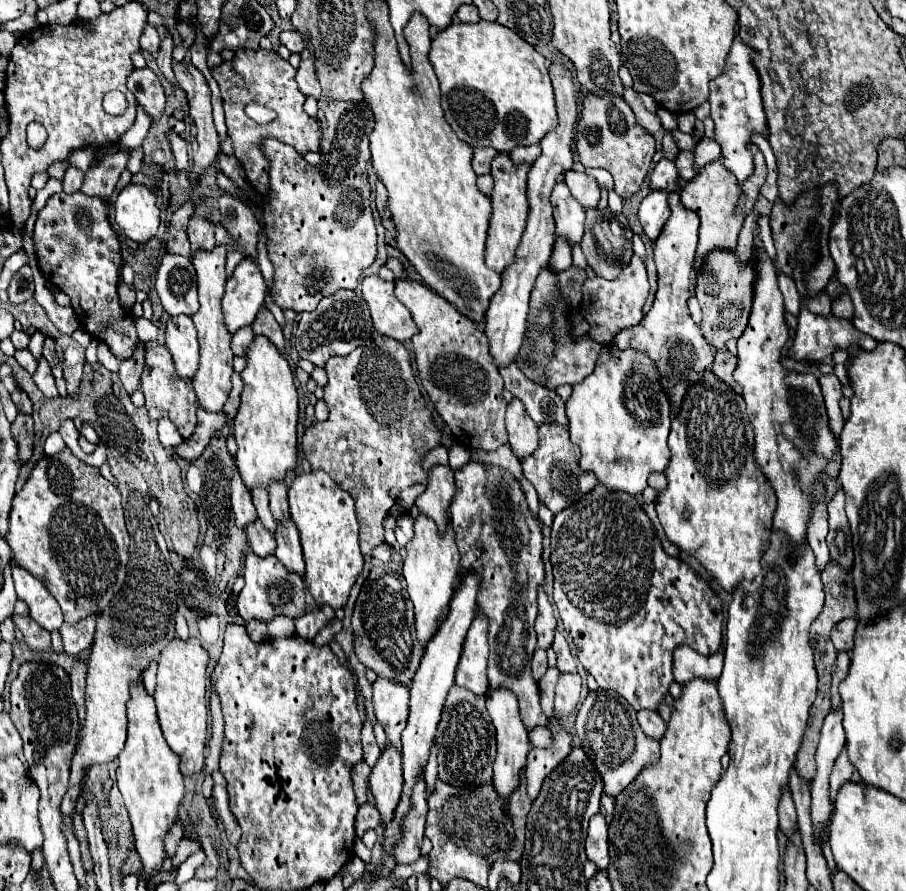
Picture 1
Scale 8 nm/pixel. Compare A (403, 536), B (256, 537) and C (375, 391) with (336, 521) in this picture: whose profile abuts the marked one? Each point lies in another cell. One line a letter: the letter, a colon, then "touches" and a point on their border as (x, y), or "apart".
A: apart
B: apart
C: touches (354, 506)

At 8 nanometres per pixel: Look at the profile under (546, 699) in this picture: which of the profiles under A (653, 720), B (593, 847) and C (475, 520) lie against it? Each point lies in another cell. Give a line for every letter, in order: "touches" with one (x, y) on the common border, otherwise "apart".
A: apart
B: apart
C: touches (540, 702)

